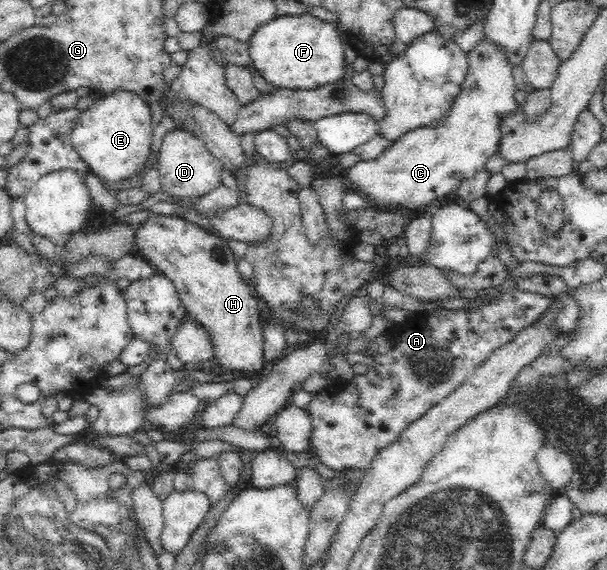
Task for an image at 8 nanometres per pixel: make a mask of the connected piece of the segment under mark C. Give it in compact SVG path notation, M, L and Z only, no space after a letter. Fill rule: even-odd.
M485 37L467 53L467 62L469 70L460 92L450 104L450 108L438 118L438 122L418 126L406 132L404 136L393 142L393 147L390 147L376 160L360 160L352 165L345 171L344 176L351 191L366 196L368 203L378 208L392 206L406 211L415 211L423 205L433 208L443 197L456 193L464 180L475 177L484 169L487 160L496 154L498 144L500 144L500 120L518 109L515 101L517 89L512 77L514 65L510 63L505 50L499 44Z

